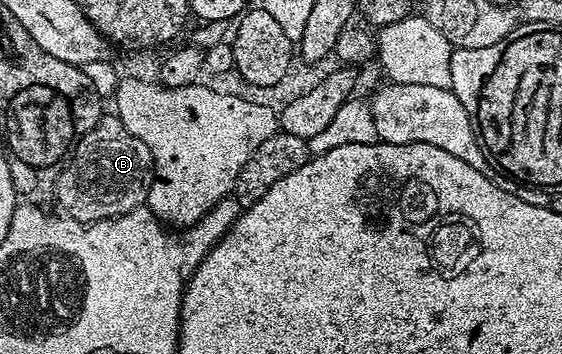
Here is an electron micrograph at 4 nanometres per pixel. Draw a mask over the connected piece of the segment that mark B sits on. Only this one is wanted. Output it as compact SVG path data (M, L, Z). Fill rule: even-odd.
M105 114L94 128L82 131L71 149L67 165L59 172L55 204L81 224L115 220L133 208L142 207L153 181L153 155L148 146L123 126L116 115Z

